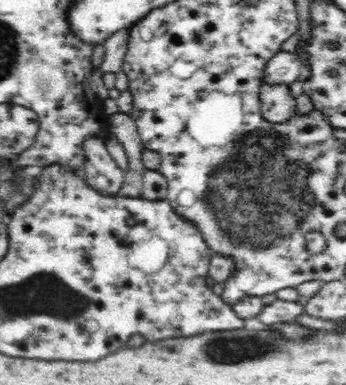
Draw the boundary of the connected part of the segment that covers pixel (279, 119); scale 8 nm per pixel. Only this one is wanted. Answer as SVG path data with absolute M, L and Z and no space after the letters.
M261 82L259 88L262 117L268 122L283 123L296 112L296 97L290 93L289 84Z

